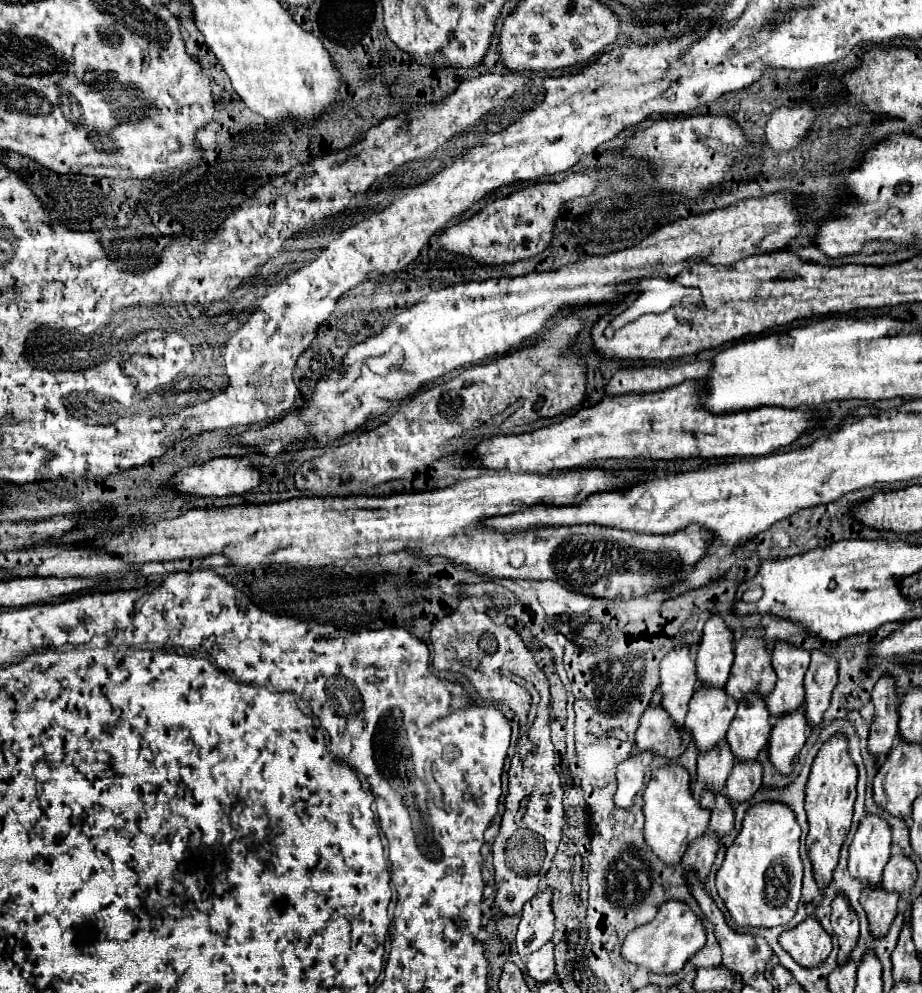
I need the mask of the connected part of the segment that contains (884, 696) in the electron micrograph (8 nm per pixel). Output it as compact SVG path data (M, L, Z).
M882 675L872 691L872 703L876 707L870 727L868 749L874 757L886 755L898 735L898 695L896 683L890 675Z

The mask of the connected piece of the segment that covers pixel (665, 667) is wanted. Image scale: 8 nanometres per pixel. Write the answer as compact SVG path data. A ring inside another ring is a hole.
M688 645L672 649L660 663L662 705L678 727L684 725L688 701L696 689L696 665Z

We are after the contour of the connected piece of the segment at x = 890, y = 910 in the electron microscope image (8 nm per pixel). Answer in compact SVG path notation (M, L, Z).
M876 885L876 889L862 889L860 903L868 913L872 933L886 935L892 919L896 917L896 903L898 903L896 893L884 893L884 889Z

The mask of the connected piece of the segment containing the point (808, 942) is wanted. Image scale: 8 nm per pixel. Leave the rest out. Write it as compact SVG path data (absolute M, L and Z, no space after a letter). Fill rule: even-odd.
M816 917L804 919L800 925L784 931L782 935L780 945L802 967L820 965L832 951L832 937L824 931L824 927L820 925L820 921L816 921Z

